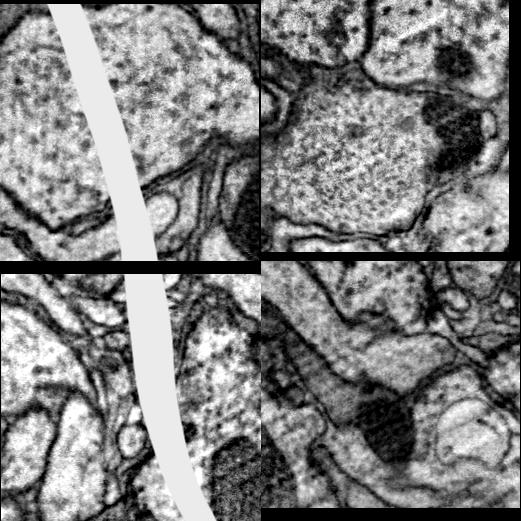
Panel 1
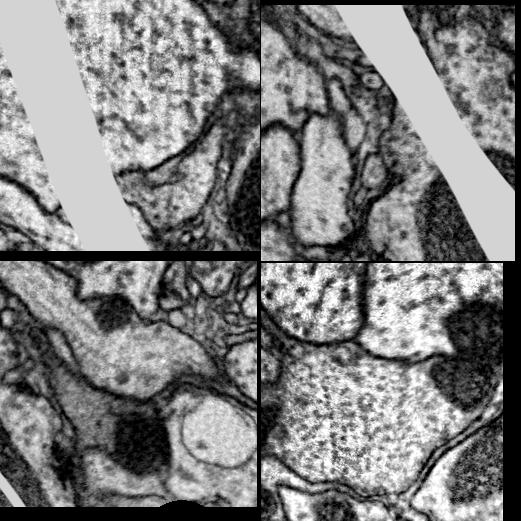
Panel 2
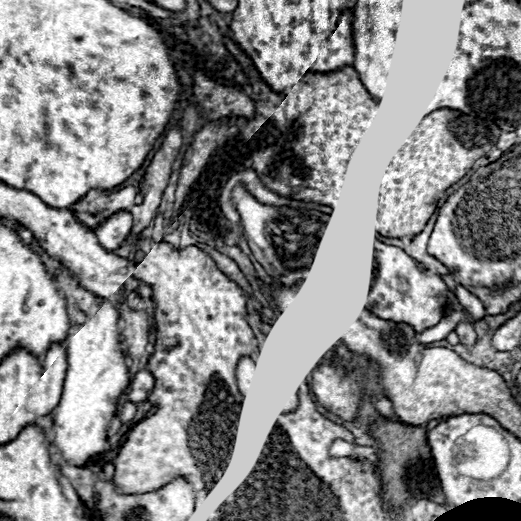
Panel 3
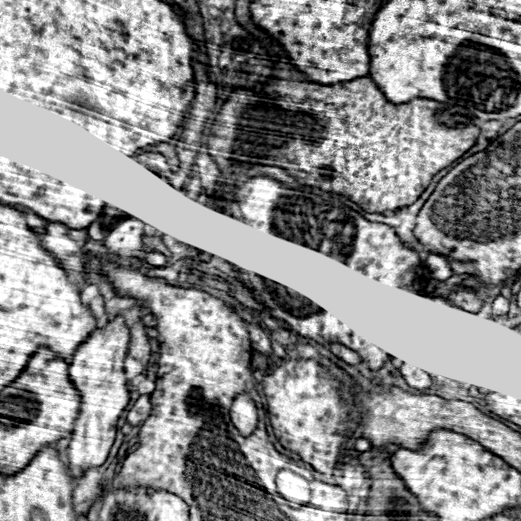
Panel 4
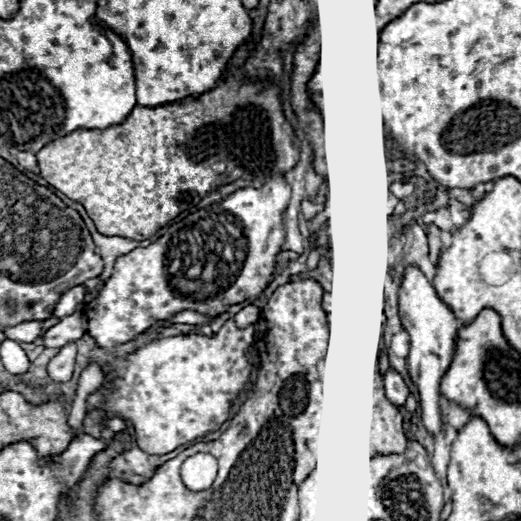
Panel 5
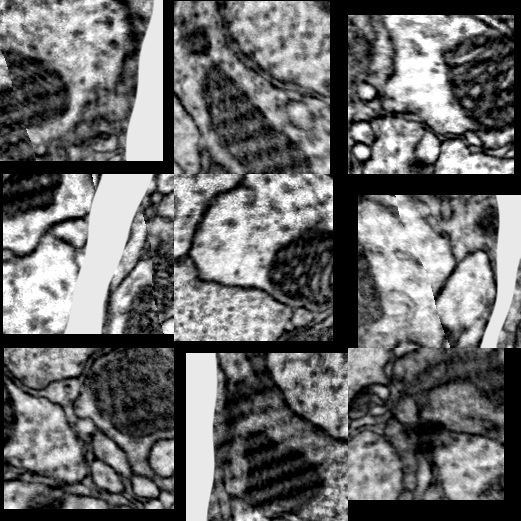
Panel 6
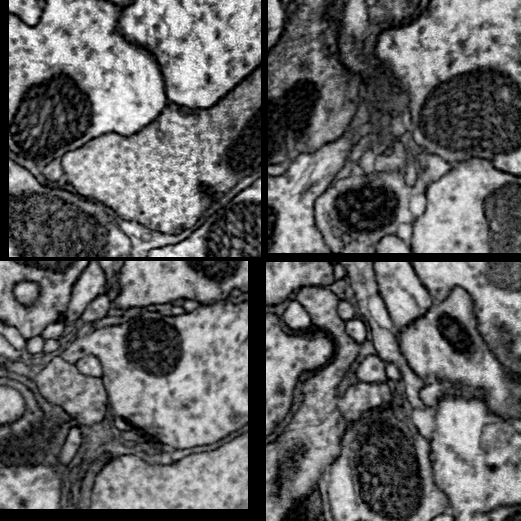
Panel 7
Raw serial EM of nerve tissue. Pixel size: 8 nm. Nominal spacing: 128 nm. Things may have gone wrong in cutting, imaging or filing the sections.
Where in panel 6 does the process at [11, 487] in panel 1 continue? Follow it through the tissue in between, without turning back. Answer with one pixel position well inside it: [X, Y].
[57, 185]

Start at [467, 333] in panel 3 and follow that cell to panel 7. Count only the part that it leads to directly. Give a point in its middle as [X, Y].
[89, 365]

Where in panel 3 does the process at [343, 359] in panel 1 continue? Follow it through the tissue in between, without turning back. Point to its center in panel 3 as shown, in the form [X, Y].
[430, 385]

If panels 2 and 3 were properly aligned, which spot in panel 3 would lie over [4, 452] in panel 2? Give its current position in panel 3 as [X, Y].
[291, 462]

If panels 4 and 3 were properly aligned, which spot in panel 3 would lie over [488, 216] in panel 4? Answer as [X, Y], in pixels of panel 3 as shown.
[500, 238]

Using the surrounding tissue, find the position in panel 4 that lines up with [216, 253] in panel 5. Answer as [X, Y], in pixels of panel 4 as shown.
[296, 230]

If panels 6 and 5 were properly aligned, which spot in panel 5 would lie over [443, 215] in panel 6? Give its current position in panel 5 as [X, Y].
[431, 217]

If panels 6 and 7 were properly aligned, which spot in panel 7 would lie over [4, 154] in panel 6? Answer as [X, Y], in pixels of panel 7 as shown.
[495, 145]

